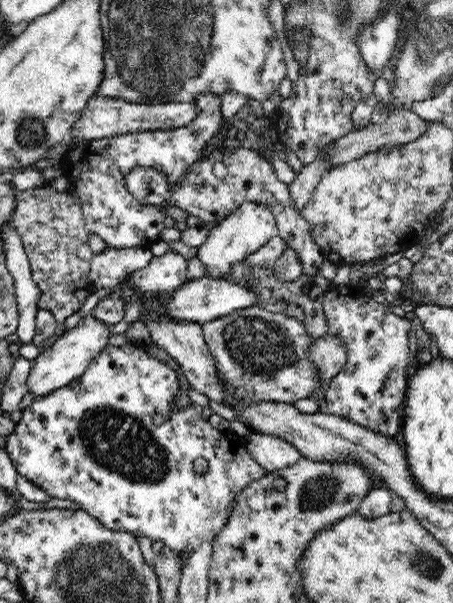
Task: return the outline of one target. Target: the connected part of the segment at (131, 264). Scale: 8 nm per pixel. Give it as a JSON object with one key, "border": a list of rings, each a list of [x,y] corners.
{"border":[[[107,245],[101,253],[93,255],[89,282],[109,290],[123,282],[131,272],[145,268],[153,257],[149,247],[120,249]]]}

